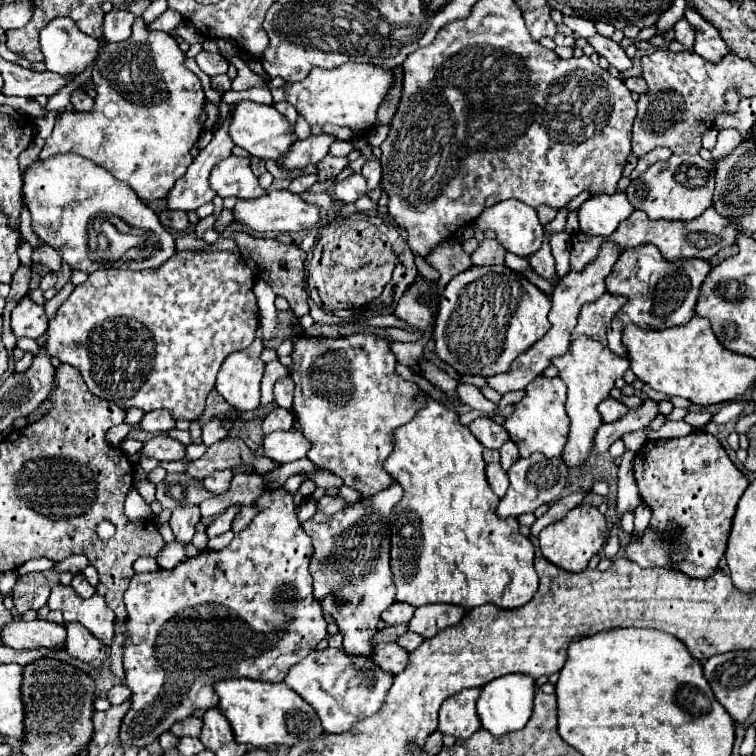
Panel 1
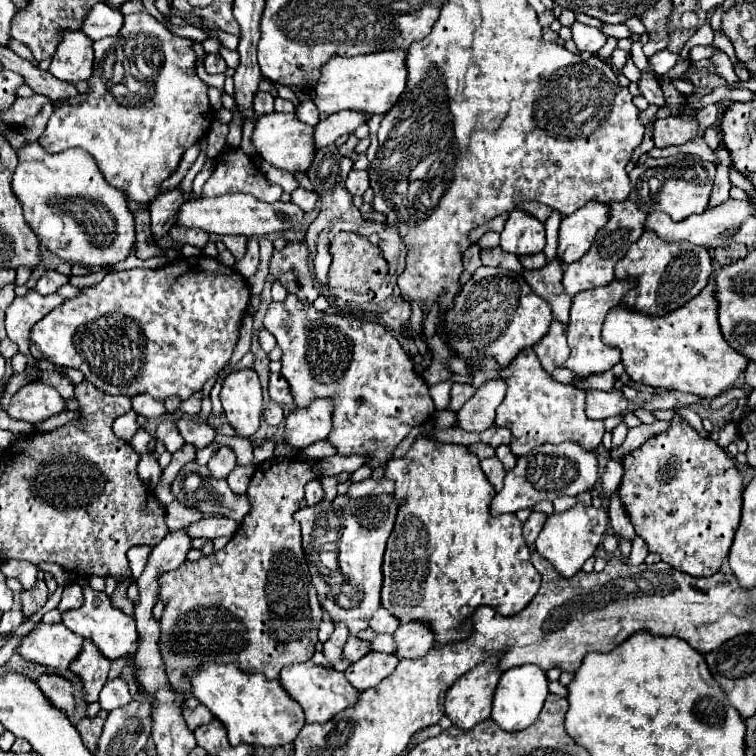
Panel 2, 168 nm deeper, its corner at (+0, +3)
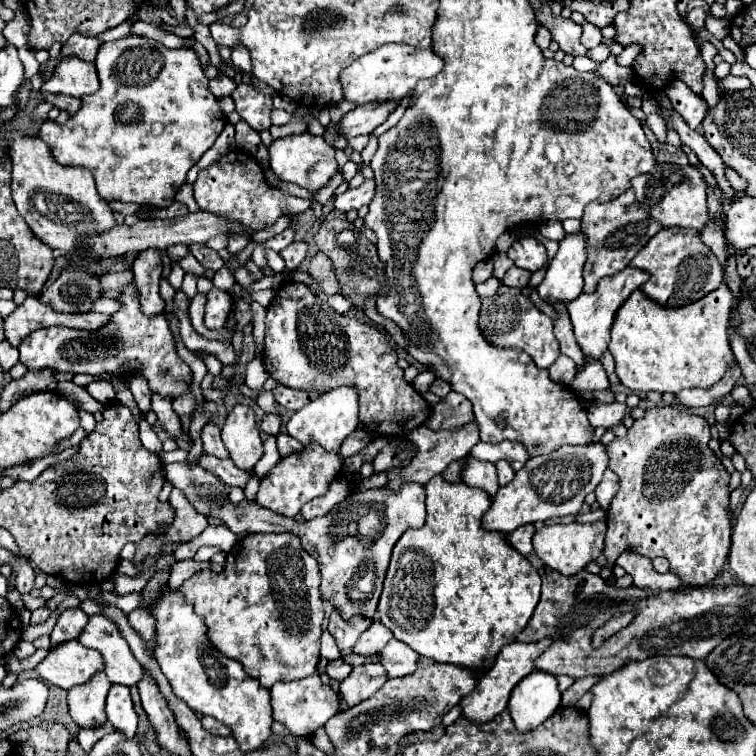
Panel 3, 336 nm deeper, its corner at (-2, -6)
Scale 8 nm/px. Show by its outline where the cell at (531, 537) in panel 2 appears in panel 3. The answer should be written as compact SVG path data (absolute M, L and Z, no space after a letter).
M526 524L526 526L518 528L518 530L514 530L510 536L506 536L506 540L522 556L526 556L526 554L532 552L532 536L534 536L534 532L536 532L536 528L532 524Z

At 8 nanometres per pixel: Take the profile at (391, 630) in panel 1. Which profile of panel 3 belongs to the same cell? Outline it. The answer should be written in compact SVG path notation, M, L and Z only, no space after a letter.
M340 658L328 662L328 666L326 666L326 674L328 674L330 678L334 678L334 680L344 680L350 672L352 672L352 666L344 664Z

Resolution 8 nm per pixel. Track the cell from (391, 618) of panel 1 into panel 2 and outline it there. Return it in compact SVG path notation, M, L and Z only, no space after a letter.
M388 609L376 611L376 615L370 619L370 627L378 633L394 633L400 627L400 619L396 619Z

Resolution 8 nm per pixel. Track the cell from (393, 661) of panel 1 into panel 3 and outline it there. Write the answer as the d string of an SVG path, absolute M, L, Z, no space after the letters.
M370 662L352 668L350 676L340 682L340 694L344 704L356 706L362 700L376 694L386 682L386 672L378 662Z

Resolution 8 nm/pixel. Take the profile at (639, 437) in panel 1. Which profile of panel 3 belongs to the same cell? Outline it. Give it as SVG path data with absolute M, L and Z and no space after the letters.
M598 442L584 446L564 446L550 454L530 458L526 466L516 472L510 484L498 488L496 496L492 498L492 506L482 516L482 528L488 532L510 534L514 528L520 528L524 524L578 514L580 506L584 504L584 496L588 492L594 492L602 480L604 470L608 468L608 456L604 450L606 448Z

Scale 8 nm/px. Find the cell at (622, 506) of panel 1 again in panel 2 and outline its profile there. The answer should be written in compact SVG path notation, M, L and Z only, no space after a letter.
M618 489L610 495L610 503L608 503L608 515L610 515L610 525L614 529L614 533L618 537L624 539L632 539L634 537L634 525L630 523L630 515L624 513L626 509L622 507L622 499L618 495Z

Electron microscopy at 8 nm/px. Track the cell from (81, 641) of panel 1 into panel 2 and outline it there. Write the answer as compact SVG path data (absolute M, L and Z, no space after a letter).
M90 639L84 641L82 651L70 663L70 669L74 673L78 673L82 677L82 681L84 681L84 689L86 689L84 693L86 693L86 701L88 703L98 701L98 693L106 683L110 665L112 665L112 661L108 657L100 655L98 647Z

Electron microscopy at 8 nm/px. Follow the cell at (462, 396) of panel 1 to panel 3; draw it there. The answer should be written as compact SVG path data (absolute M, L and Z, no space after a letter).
M450 392L440 403L432 407L426 426L432 430L440 430L440 428L454 430L454 428L462 428L464 424L470 424L472 420L474 420L474 412L470 408L470 402L462 394Z

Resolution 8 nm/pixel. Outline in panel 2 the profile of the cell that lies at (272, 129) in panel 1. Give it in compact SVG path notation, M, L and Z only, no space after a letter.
M268 113L260 115L254 125L252 133L252 145L262 155L264 161L278 169L286 169L290 173L294 171L308 171L312 159L314 159L314 147L312 147L312 127L302 123L294 113Z

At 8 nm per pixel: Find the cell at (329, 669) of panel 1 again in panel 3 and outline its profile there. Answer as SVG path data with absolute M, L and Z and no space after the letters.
M310 674L302 680L292 680L292 682L278 682L270 688L272 718L284 724L296 736L314 734L318 726L324 726L338 712L338 704L340 696L330 686L320 682L318 674Z

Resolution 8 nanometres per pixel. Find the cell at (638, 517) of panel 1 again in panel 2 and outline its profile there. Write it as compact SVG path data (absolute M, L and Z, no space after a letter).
M636 535L636 537L634 537L634 541L632 541L632 551L630 551L628 563L632 563L632 565L640 565L640 563L644 561L646 553L648 553L648 547L646 547L644 539L642 539L640 535Z

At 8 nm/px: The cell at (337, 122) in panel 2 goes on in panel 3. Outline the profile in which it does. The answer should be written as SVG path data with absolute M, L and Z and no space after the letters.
M398 100L394 102L380 102L380 104L360 104L356 110L348 112L342 120L342 134L344 136L360 136L370 134L374 128L378 128L396 108Z

